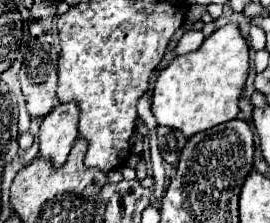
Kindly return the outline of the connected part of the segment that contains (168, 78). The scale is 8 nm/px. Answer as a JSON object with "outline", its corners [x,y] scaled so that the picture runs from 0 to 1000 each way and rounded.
{"outline":[[[841,108],[796,135],[737,224],[648,260],[596,314],[574,404],[559,502],[589,565],[633,565],[670,583],[693,619],[774,583],[804,556],[863,538],[885,502],[885,430],[922,323],[922,215],[885,152],[878,108]]]}

